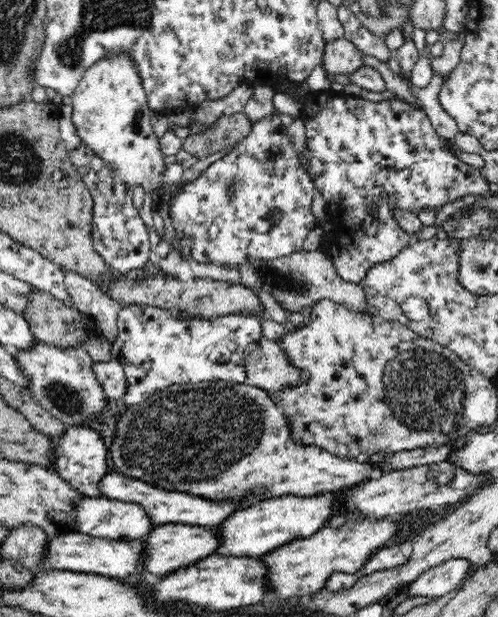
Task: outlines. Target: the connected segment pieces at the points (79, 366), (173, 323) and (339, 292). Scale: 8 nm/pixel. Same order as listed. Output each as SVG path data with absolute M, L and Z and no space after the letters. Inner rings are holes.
M35 339L30 348L12 350L12 357L28 379L28 384L24 387L28 389L32 400L38 400L62 422L75 427L83 422L83 426L86 426L86 420L92 420L100 410L104 410L108 400L102 391L102 385L92 373L94 361L84 348L58 348Z
M148 305L122 307L118 312L116 343L110 343L110 358L124 369L126 390L122 399L126 405L138 404L156 390L172 385L194 385L204 380L227 380L236 384L246 383L245 351L261 337L261 320L250 315L226 315L208 320L181 320L173 318L171 311Z
M320 250L315 252L294 252L286 258L274 260L258 260L244 266L237 266L240 271L242 284L250 288L260 288L271 294L285 310L289 310L294 319L305 307L324 299L332 300L348 307L357 313L368 313L368 300L361 284L348 283L340 278L333 263Z

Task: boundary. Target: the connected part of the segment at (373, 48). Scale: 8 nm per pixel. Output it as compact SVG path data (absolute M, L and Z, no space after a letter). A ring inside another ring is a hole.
M342 4L338 6L337 17L344 29L343 37L354 43L363 54L375 56L382 62L386 62L390 58L393 52L386 47L383 37L370 32L348 7Z

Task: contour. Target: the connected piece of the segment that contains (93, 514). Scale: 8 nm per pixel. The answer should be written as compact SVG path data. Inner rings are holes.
M80 496L78 502L74 504L74 510L72 511L74 511L74 515L76 515L74 531L96 538L115 541L133 541L142 539L144 534L148 534L148 530L153 528L152 523L150 523L150 517L148 517L148 513L142 509L142 506L132 502L107 499L104 496Z

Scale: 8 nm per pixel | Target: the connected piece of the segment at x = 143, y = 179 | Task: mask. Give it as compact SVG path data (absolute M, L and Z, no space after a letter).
M126 53L100 59L88 68L71 99L71 119L80 142L86 143L88 149L106 162L114 179L120 179L128 188L140 187L151 194L162 187L165 155L152 128L152 110L147 103L138 69Z

